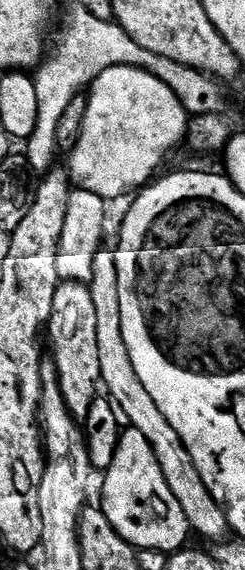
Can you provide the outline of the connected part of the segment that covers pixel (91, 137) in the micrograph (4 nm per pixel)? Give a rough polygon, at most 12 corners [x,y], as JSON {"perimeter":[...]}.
{"perimeter":[[140,65],[88,88],[71,180],[107,201],[187,136],[176,93]]}

